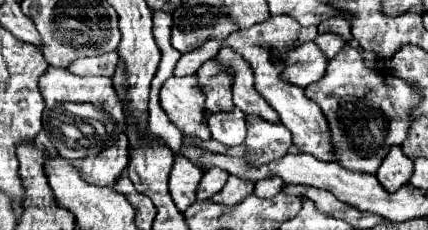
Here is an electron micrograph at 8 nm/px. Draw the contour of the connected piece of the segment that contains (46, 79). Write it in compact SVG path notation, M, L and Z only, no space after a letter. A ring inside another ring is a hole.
M47 67L39 79L39 89L49 109L71 101L99 105L109 115L123 113L123 101L115 93L109 77L77 77L67 69Z

